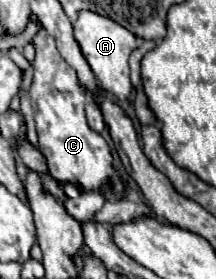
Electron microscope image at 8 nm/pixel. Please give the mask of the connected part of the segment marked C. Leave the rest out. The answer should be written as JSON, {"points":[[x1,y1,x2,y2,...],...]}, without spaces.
{"points":[[40,27,32,37,32,45,36,49,36,57,32,61,34,79,30,87,30,99,34,109,38,145,48,159,52,175,62,183,80,183,84,191,92,191,110,179,114,193,122,193,124,185,120,183,118,171,112,167,112,153,108,143,86,123,86,91,80,87,76,71,62,59,56,49,56,41,46,33,44,27]]}

